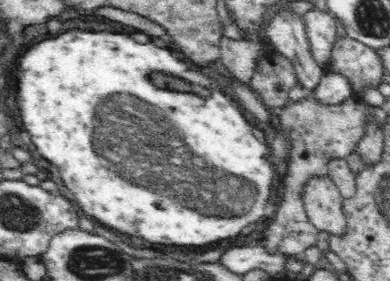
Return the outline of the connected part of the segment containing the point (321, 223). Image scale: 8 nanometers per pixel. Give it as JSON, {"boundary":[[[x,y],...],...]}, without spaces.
{"boundary":[[[331,175],[313,178],[306,184],[302,199],[307,219],[330,235],[342,236],[347,221],[343,212],[343,197]]]}

